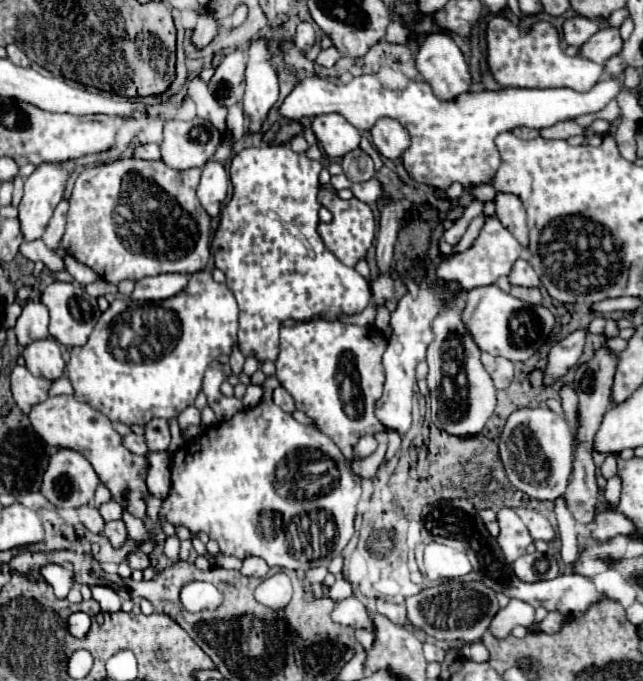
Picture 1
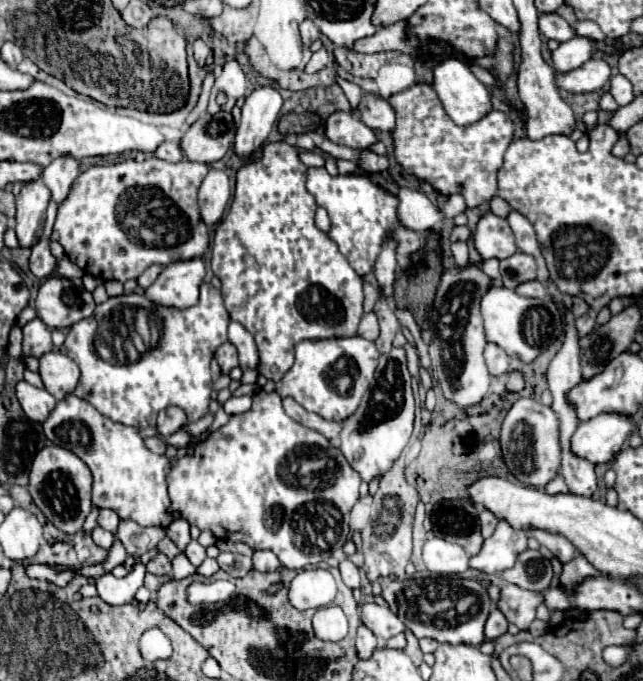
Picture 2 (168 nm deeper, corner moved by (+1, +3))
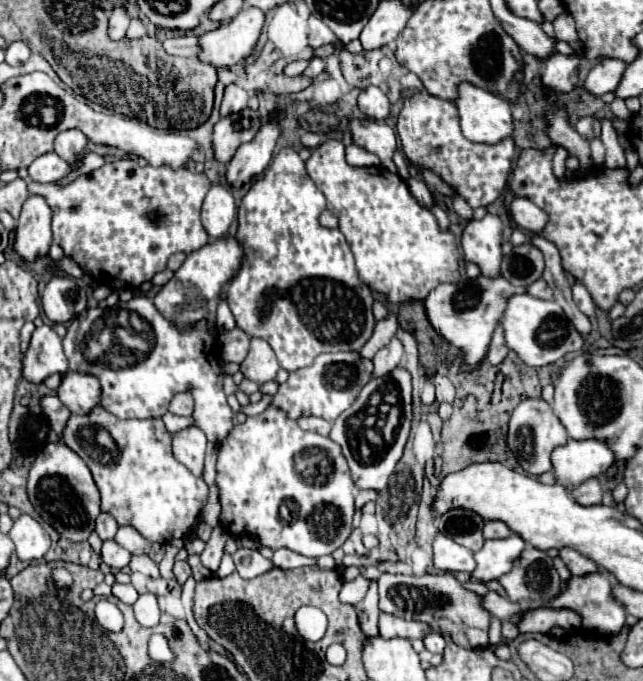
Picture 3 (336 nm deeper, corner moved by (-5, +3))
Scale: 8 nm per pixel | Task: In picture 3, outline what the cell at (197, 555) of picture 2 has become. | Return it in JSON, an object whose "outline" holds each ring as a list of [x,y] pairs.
{"outline":[[[215,527],[211,539],[209,539],[207,545],[205,545],[205,551],[201,553],[201,561],[203,561],[203,565],[205,565],[211,573],[215,573],[215,571],[219,569],[221,557],[223,557],[223,553],[225,553],[225,543],[227,543],[227,539],[229,539],[227,529]]]}

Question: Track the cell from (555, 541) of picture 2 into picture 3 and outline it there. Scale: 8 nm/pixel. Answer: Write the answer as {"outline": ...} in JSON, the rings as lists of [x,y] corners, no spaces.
{"outline":[[[561,549],[559,551],[559,557],[569,567],[571,575],[587,575],[587,573],[597,573],[599,571],[599,567],[591,559],[583,557],[575,549]]]}

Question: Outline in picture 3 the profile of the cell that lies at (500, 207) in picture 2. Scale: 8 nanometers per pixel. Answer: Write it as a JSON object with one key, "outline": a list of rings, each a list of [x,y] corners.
{"outline":[[[521,197],[513,199],[511,217],[513,217],[517,227],[521,227],[525,231],[531,231],[531,233],[537,233],[537,235],[543,231],[543,227],[549,221],[549,217],[547,217],[547,213],[543,209],[539,209],[529,199],[521,199]]]}

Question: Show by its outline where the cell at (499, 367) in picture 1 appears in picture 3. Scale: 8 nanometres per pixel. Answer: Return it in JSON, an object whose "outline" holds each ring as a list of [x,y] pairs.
{"outline":[[[497,325],[495,333],[493,333],[493,337],[491,337],[491,345],[489,345],[489,351],[487,351],[487,357],[485,357],[485,359],[487,359],[491,365],[499,365],[499,363],[507,357],[507,353],[509,353],[509,349],[507,349],[507,345],[505,345],[503,327]]]}

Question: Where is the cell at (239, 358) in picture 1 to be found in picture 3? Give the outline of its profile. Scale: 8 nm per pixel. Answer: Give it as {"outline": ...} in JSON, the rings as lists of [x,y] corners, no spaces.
{"outline":[[[257,337],[251,339],[251,349],[245,361],[241,363],[241,373],[247,379],[255,381],[257,385],[263,385],[267,381],[273,381],[277,377],[277,371],[279,371],[279,363],[271,345],[267,345],[267,341]]]}

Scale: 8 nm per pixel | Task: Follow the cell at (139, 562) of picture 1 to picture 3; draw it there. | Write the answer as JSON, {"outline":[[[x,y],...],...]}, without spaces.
{"outline":[[[177,561],[175,567],[173,567],[173,571],[175,571],[175,577],[177,577],[177,581],[179,581],[181,585],[191,577],[191,567],[189,567],[187,561]]]}

